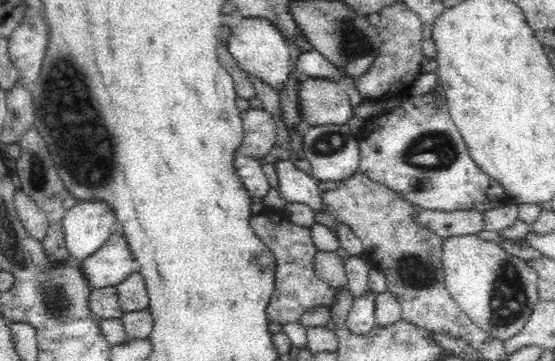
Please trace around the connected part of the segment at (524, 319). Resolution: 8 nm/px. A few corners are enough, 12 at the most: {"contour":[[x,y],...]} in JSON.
{"contour":[[474,234],[444,238],[444,290],[488,338],[524,332],[538,274]]}

